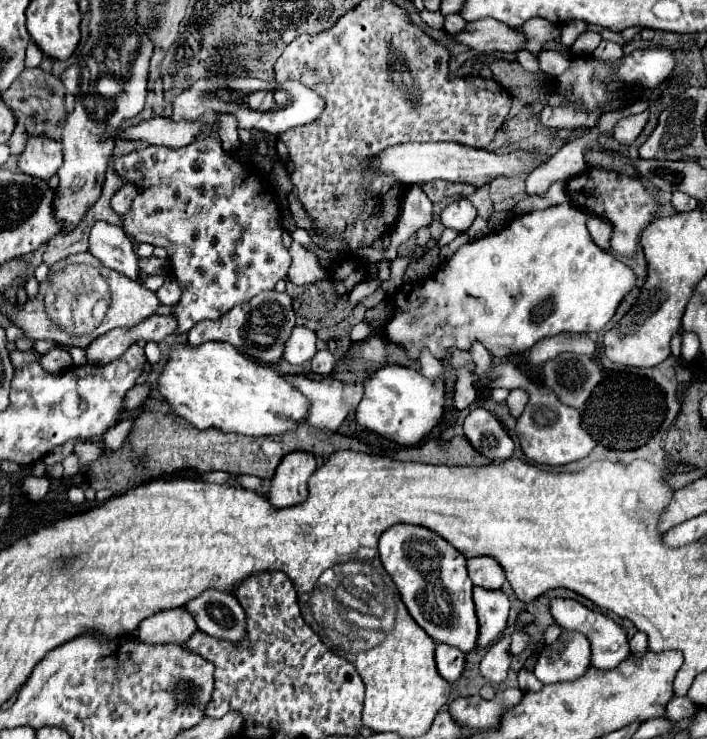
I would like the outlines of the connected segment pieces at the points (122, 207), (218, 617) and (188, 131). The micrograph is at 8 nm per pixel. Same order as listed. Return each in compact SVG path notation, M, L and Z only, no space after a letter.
M126 185L124 189L120 189L114 197L112 197L112 209L122 215L126 213L126 209L130 209L130 201L134 201L134 193L138 193L132 185Z
M208 589L190 603L186 609L192 613L200 631L230 643L246 637L246 613L238 599L230 593Z
M158 117L140 123L134 129L128 129L124 137L144 141L150 145L166 145L166 147L184 147L190 145L198 135L196 123L176 123L168 117Z

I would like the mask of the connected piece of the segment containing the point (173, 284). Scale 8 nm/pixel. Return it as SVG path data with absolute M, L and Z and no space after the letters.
M166 277L164 285L156 291L156 295L162 305L176 305L182 297L182 289L178 289L178 281L174 281L174 277Z

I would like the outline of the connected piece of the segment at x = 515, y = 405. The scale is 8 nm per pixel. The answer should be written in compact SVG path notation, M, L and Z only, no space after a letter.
M512 389L506 403L508 403L508 407L510 407L510 413L512 413L514 417L518 417L518 415L522 413L526 401L528 401L528 393L526 393L524 389Z

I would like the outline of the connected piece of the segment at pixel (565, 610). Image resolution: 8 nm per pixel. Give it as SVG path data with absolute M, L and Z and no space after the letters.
M562 597L552 599L548 607L550 607L550 615L552 615L554 623L560 629L564 629L564 631L578 631L578 633L584 633L588 637L590 647L592 647L592 665L596 669L610 671L610 669L618 667L624 659L630 657L628 639L626 639L624 629L620 625L616 625L612 619L608 619L606 615L590 611L590 609L586 609L582 603L574 601L574 599L562 599Z

